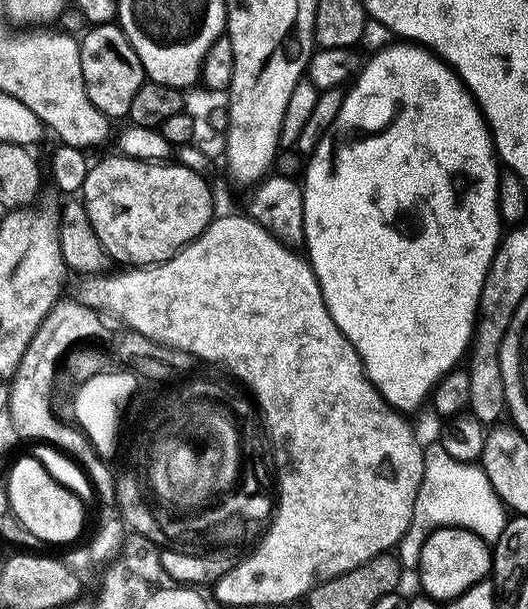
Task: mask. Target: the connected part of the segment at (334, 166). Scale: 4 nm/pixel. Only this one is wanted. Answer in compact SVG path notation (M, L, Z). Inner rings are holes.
M394 42L389 48L383 48L381 52L369 55L367 59L368 65L362 70L360 68L358 75L351 81L351 84L353 83L352 89L349 87L344 93L342 110L338 110L338 118L334 118L334 122L324 131L324 136L318 142L318 146L310 154L309 160L312 161L308 164L308 173L305 174L304 180L302 179L304 190L304 244L306 249L308 248L306 259L311 264L312 273L315 274L318 286L322 290L322 298L324 299L324 305L328 308L330 318L334 318L338 330L342 330L342 334L350 342L350 346L354 346L354 350L358 350L366 374L382 394L384 401L392 405L401 414L412 414L412 411L423 400L425 403L429 399L432 389L436 387L436 383L465 359L472 343L472 329L476 326L476 312L480 308L482 286L486 282L486 274L490 270L493 258L496 257L496 249L500 247L502 239L502 231L500 232L502 221L498 210L498 182L500 181L501 169L498 167L498 157L492 143L492 134L488 131L488 124L484 120L483 112L476 105L476 99L473 98L468 87L461 80L460 75L453 68L448 67L435 52L430 52L427 48L411 42Z

